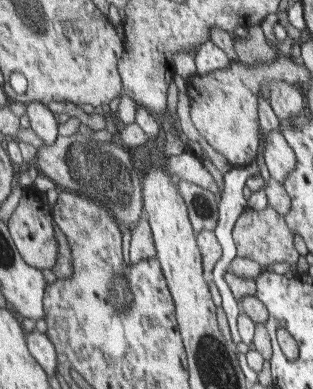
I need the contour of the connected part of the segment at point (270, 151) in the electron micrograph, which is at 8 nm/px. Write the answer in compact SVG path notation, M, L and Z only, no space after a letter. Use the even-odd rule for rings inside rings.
M271 130L265 135L264 160L270 178L283 184L296 165L295 152L281 130Z

